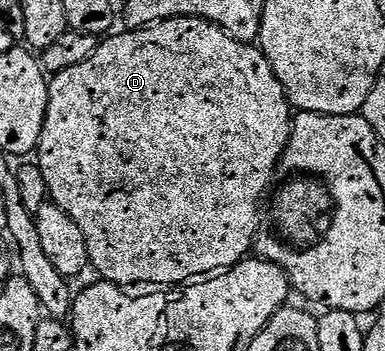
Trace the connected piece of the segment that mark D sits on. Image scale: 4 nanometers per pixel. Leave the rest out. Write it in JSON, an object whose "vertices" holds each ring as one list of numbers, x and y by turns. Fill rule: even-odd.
{"vertices":[[180,16,165,20,162,24,152,24,150,28,119,32,104,37,98,43,95,54,87,58,87,62,71,66,71,70,58,72,49,80,47,114,43,122,41,141,38,142,35,153,35,163,43,170,43,178,49,187,49,200,59,205,67,214,71,214,79,230,83,230,89,263,92,271,95,270,101,275,98,277,102,281,118,286,181,286,194,278,205,278,233,268,246,259,254,247,263,201,274,183,277,164,287,150,287,142,291,138,294,113,291,111,287,94,271,62,256,43,239,42,231,38,231,34,227,34,225,29,209,20,198,16]]}

